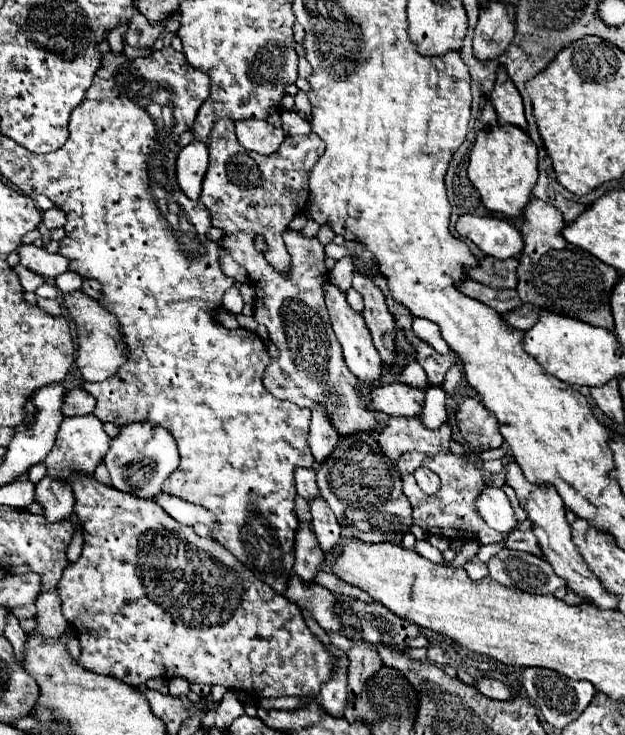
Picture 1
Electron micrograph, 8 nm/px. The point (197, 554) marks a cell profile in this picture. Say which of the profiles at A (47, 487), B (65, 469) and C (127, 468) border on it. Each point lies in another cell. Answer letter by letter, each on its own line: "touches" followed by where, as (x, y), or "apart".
A: touches (72, 495)
B: touches (80, 473)
C: touches (131, 493)

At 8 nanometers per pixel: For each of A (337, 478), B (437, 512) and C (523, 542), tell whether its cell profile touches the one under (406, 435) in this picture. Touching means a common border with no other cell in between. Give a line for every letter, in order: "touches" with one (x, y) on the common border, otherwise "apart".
A: touches (382, 450)
B: touches (421, 452)
C: apart

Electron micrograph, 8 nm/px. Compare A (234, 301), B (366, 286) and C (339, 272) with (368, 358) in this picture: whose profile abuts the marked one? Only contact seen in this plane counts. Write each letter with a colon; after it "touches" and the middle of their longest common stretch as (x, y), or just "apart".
A: apart
B: touches (371, 337)
C: touches (337, 284)

